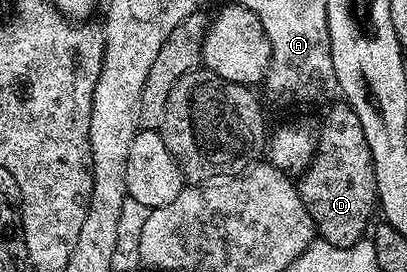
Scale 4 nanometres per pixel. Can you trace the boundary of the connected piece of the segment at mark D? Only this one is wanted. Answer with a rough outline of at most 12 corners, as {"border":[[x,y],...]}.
{"border":[[334,105],[299,189],[316,237],[366,237],[377,189],[363,124]]}

